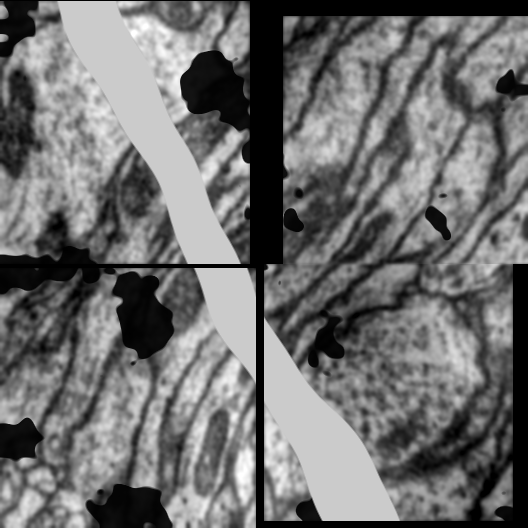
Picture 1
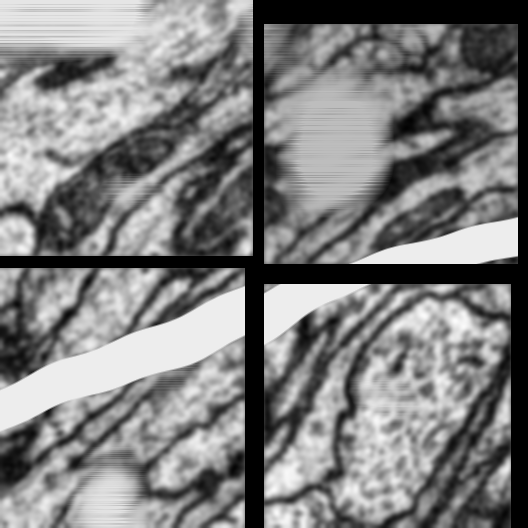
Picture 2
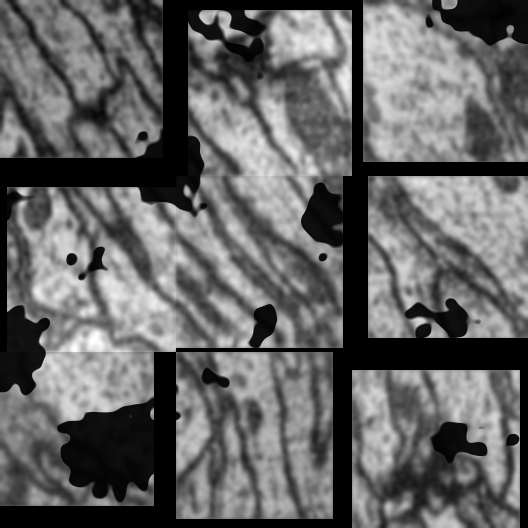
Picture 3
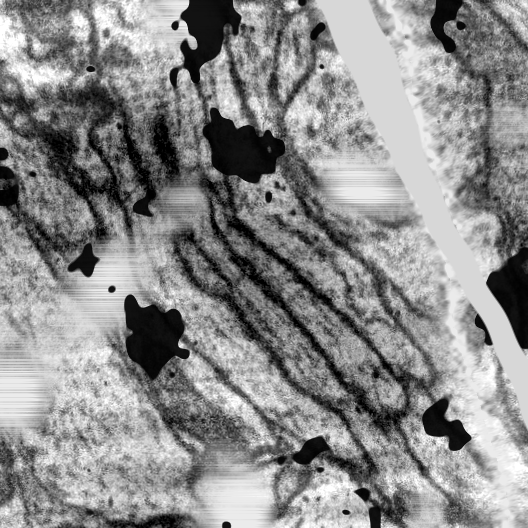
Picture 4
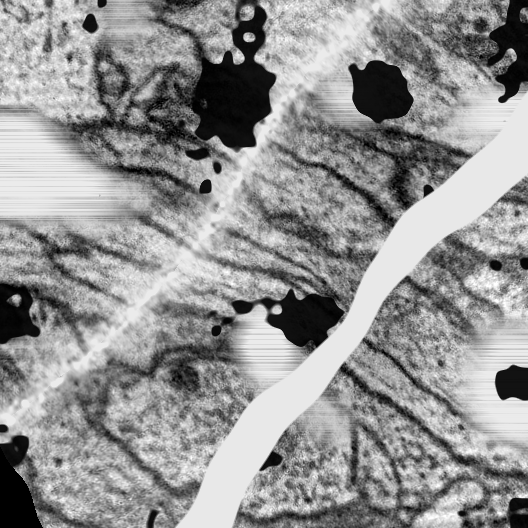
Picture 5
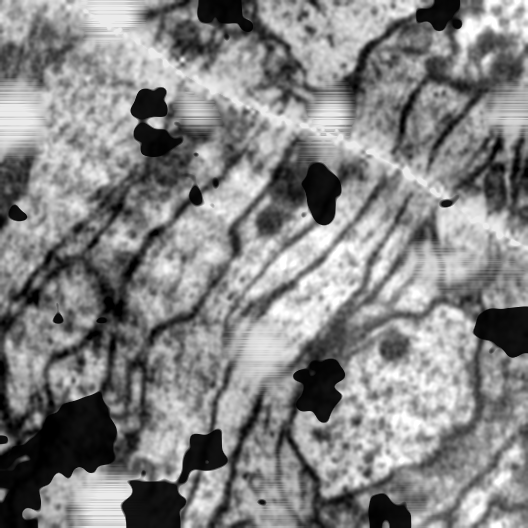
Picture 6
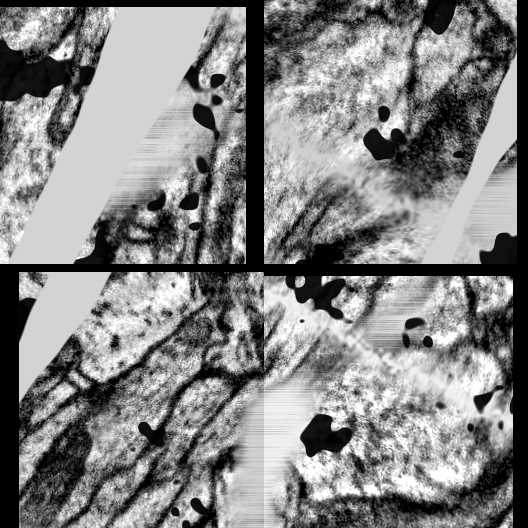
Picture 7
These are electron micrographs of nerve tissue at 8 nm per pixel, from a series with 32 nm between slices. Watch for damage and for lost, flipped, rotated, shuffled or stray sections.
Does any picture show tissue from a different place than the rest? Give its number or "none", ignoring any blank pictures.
none

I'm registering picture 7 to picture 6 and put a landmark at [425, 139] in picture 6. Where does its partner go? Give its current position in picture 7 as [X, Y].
[196, 420]

